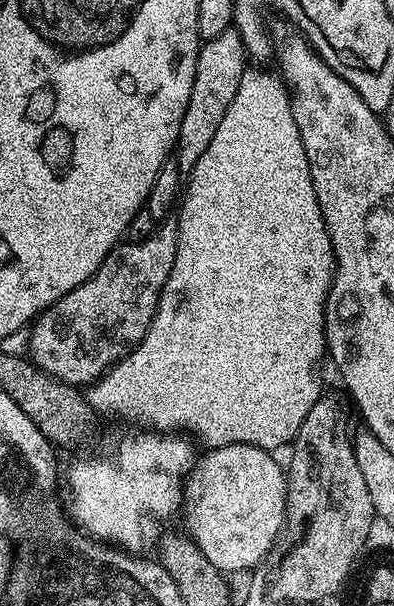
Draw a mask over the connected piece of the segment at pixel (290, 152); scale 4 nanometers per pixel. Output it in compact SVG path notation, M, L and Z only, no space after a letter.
M246 68L243 79L239 79L239 87L235 91L235 99L231 99L231 107L227 107L227 115L223 115L223 119L219 122L219 127L215 127L215 135L211 139L211 144L207 146L207 151L203 151L203 155L199 155L199 159L195 163L193 169L188 170L187 180L183 185L183 196L179 201L179 209L181 205L181 214L175 220L175 228L177 230L177 250L175 251L175 267L171 267L171 275L167 279L167 283L161 292L159 299L159 307L155 311L155 319L151 323L151 327L147 331L147 335L137 344L129 354L121 361L116 361L114 365L109 367L109 372L100 377L98 381L94 381L88 386L87 398L98 414L114 413L117 417L122 417L125 421L130 421L130 426L144 427L149 431L184 431L186 434L192 435L198 442L206 441L206 446L216 447L219 445L254 445L260 449L268 449L277 451L280 445L288 446L292 442L293 436L299 431L299 427L303 423L303 419L307 419L307 411L311 411L311 407L315 407L315 403L323 396L323 389L317 382L317 360L326 356L325 347L325 300L329 294L329 288L333 282L333 271L335 262L333 259L333 248L331 247L331 239L329 232L325 226L323 215L319 211L319 199L315 199L315 187L311 183L311 171L307 163L307 151L303 151L303 139L299 135L299 127L295 127L295 115L291 111L291 103L289 102L289 91L285 87L284 81L276 72L268 73L265 69Z

